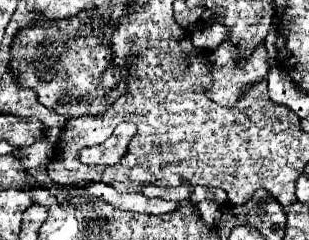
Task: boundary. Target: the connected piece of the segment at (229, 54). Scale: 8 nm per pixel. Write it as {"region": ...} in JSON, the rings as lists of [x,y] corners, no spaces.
{"region":[[[225,42],[209,54],[207,62],[213,68],[213,84],[207,90],[207,98],[221,106],[235,106],[245,88],[251,88],[251,82],[257,84],[259,78],[269,74],[265,46],[259,46],[247,62],[237,62],[237,48]]]}

